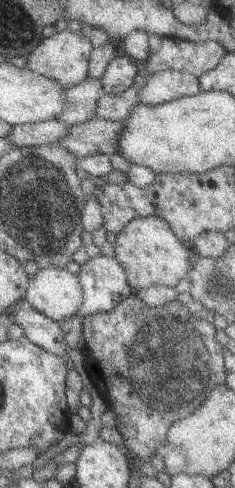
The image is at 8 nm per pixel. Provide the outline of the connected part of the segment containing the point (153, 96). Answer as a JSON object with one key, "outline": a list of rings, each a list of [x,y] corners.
{"outline":[[[165,69],[149,74],[137,92],[137,102],[155,106],[199,92],[198,80],[185,71]]]}

